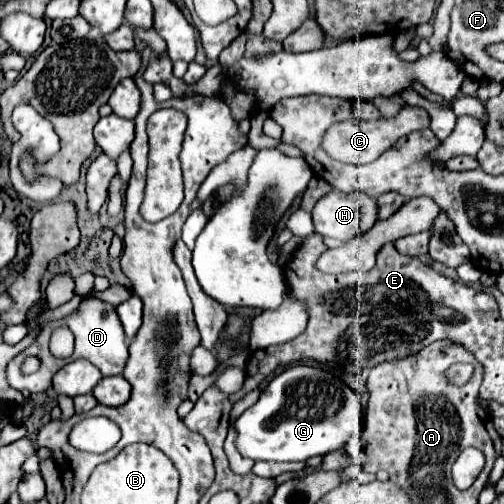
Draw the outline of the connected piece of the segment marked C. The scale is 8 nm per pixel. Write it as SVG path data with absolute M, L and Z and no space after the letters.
M402 107L402 111L396 117L384 119L384 121L352 119L352 121L346 121L346 123L336 123L328 129L328 133L324 137L324 149L328 151L330 157L334 157L338 161L362 165L362 163L370 163L370 161L378 159L400 137L404 137L412 131L418 131L418 129L426 129L428 123L430 123L428 113L422 107Z

